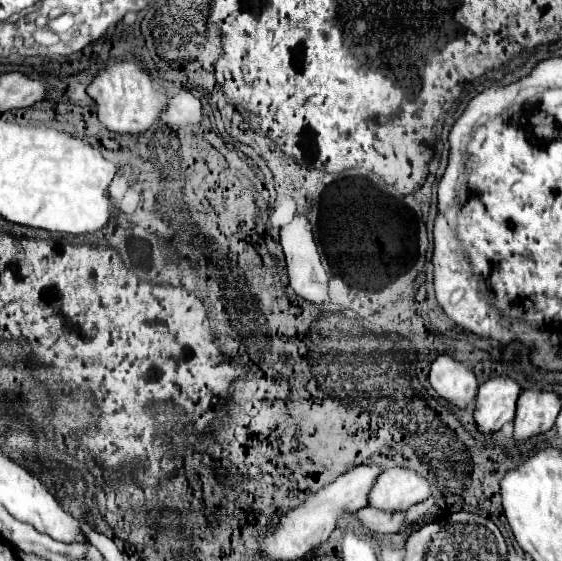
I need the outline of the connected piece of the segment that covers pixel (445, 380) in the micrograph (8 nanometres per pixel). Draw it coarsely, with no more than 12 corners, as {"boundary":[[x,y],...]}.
{"boundary":[[449,354],[437,356],[429,380],[459,408],[473,404],[475,368]]}

